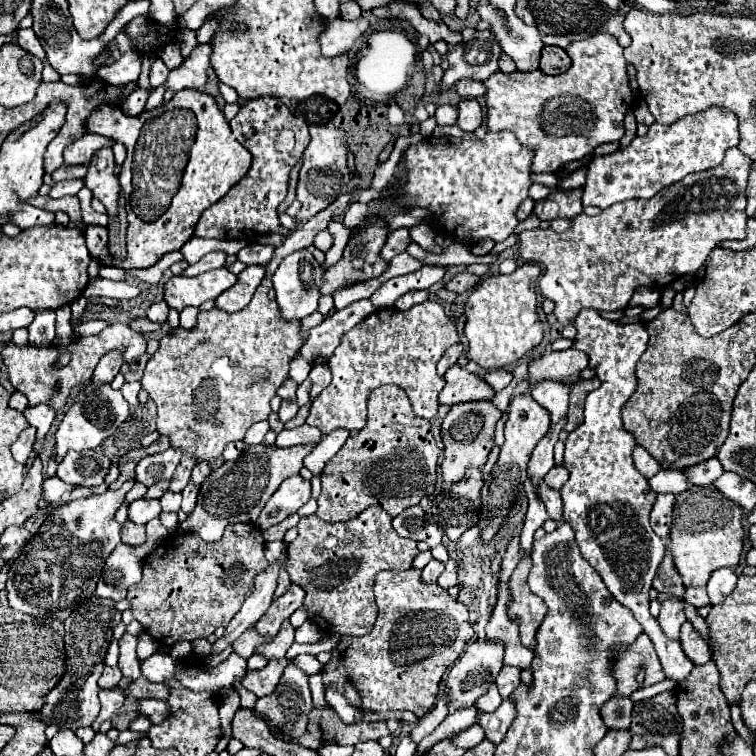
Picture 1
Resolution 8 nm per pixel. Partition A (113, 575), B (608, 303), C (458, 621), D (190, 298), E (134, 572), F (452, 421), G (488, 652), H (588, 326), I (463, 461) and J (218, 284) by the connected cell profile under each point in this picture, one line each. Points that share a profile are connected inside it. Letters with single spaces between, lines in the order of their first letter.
A E
B
C
D J
F I
G
H

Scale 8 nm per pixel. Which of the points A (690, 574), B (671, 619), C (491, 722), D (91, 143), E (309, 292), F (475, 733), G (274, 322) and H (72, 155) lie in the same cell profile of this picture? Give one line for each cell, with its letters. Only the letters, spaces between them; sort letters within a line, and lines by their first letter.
A
B
C
D H
E
F
G

